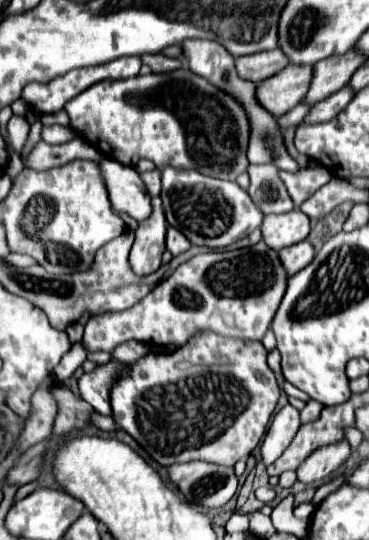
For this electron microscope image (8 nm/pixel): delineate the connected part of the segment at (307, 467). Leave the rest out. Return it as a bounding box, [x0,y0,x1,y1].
[296,438,350,484]

